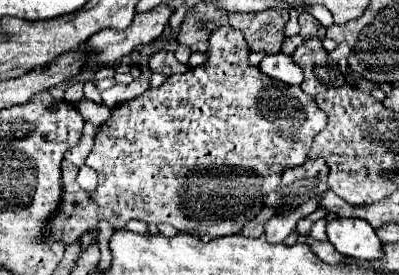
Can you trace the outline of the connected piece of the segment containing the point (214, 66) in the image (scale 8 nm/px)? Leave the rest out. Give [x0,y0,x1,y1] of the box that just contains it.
[51,26,327,244]

